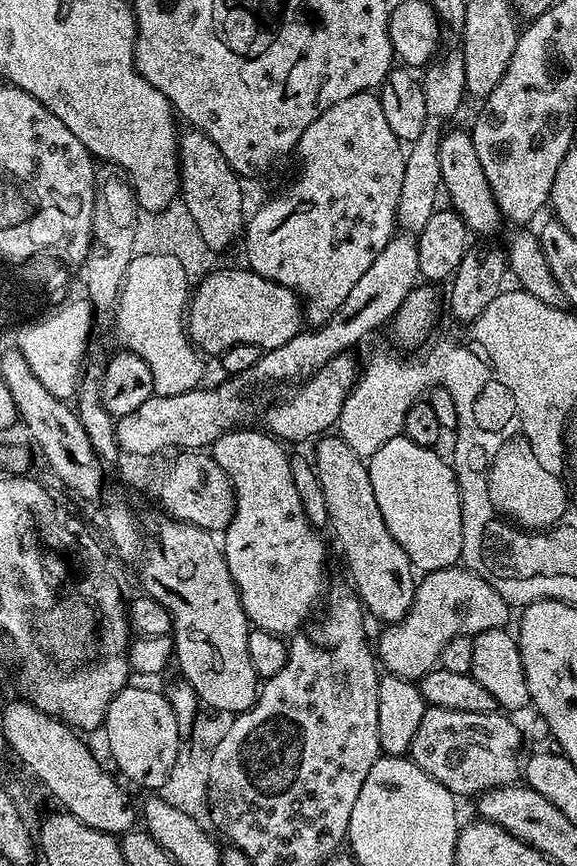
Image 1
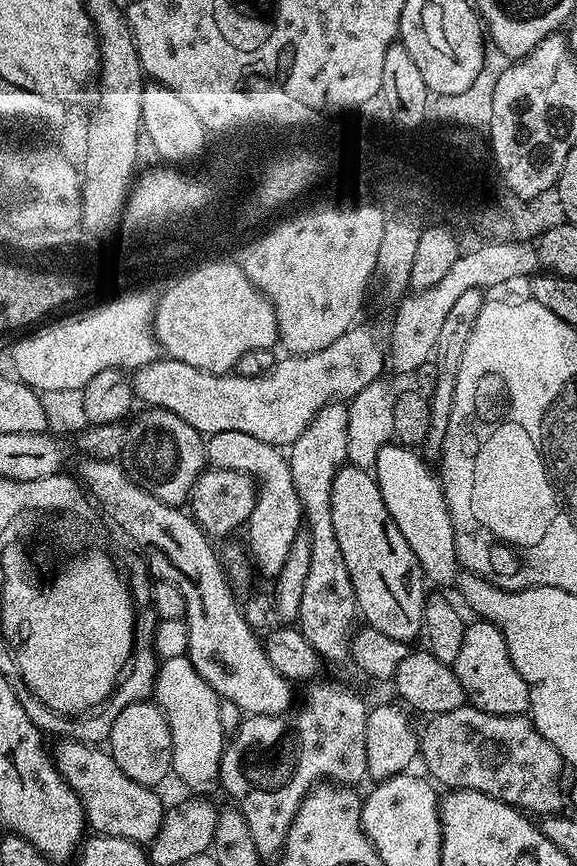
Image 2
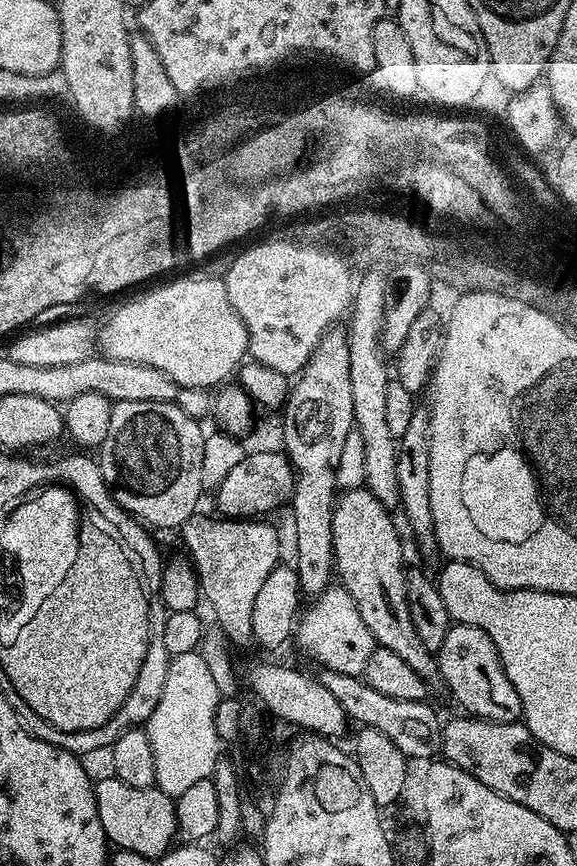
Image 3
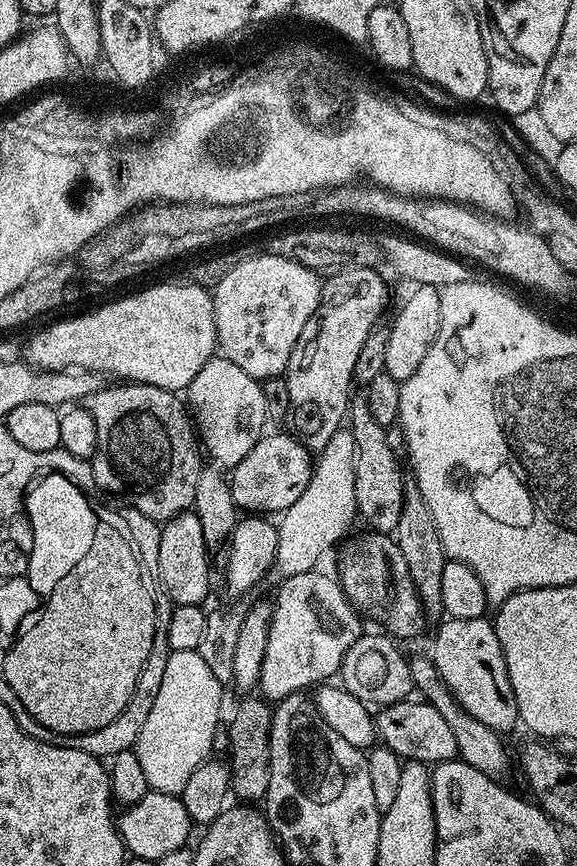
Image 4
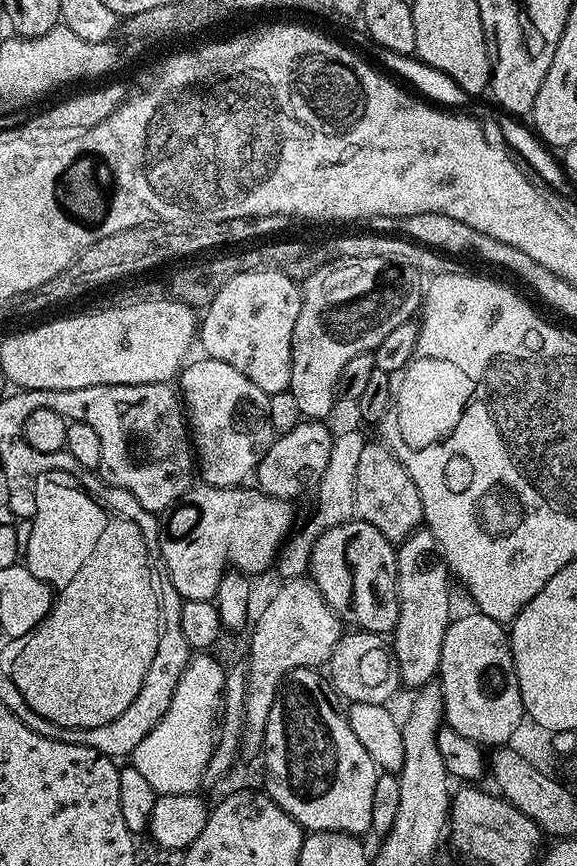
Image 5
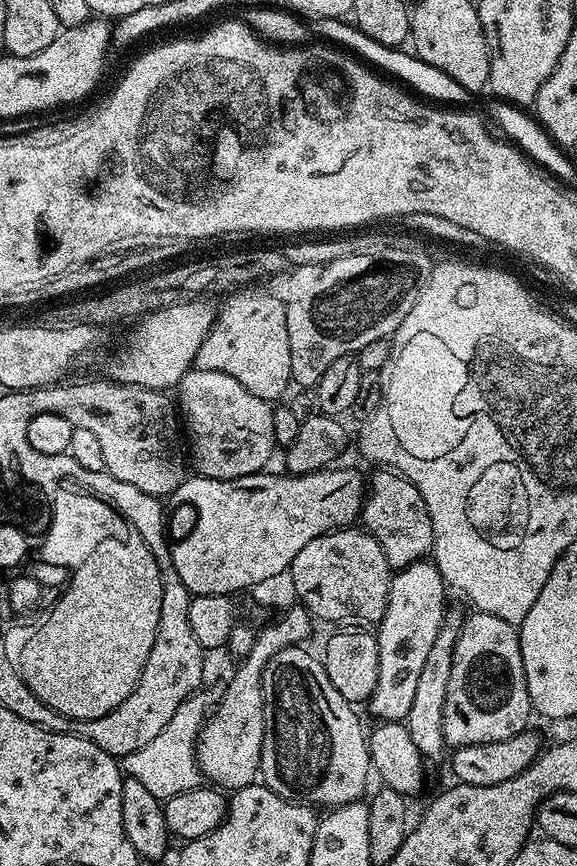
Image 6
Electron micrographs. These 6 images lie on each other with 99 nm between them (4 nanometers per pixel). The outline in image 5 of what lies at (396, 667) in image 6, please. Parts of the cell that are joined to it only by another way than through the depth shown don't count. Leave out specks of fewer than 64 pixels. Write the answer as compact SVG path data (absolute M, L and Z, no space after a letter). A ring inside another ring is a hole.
M427 526L417 528L396 548L398 622L390 636L390 647L396 655L400 683L405 689L419 690L439 673L442 638L446 638L453 615L448 580L448 563L440 552L438 538L434 538Z

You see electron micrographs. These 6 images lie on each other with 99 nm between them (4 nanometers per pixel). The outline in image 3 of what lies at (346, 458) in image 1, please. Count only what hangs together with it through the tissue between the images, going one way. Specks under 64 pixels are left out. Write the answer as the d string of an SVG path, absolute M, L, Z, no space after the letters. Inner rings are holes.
M349 488L337 499L332 510L332 555L334 572L339 583L348 591L350 598L362 614L362 622L370 630L377 645L394 650L406 666L423 678L429 693L443 693L444 679L437 657L428 649L426 642L418 638L414 630L414 618L410 618L408 601L408 573L404 564L404 548L400 545L400 532L392 521L393 513L374 498L367 488ZM362 540L367 540L367 554L362 555Z

